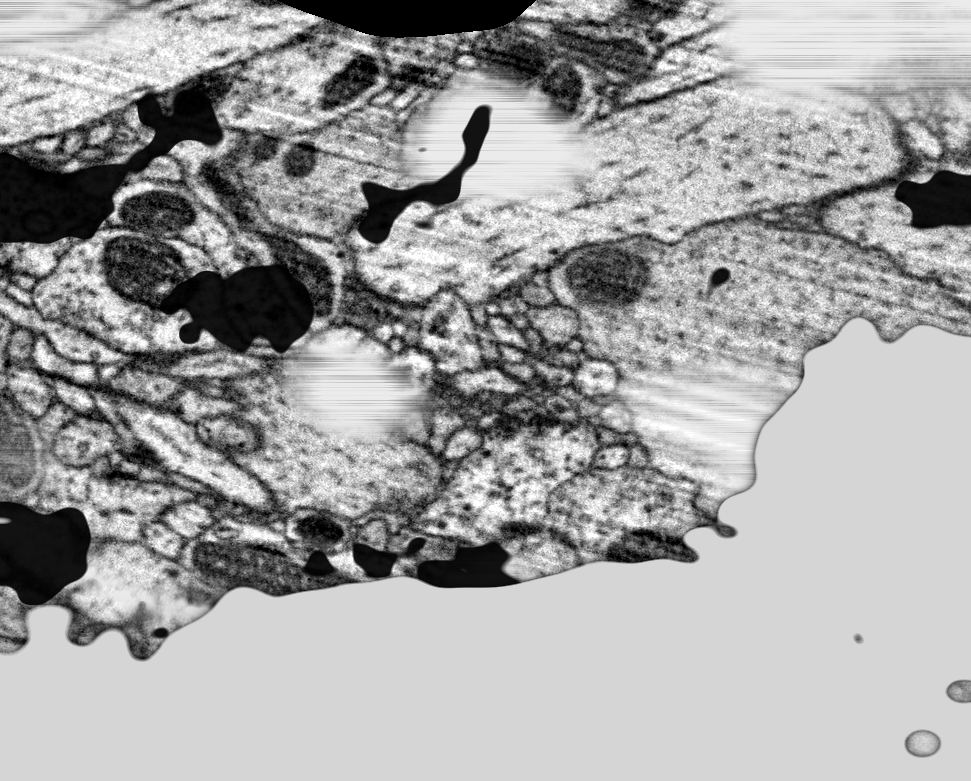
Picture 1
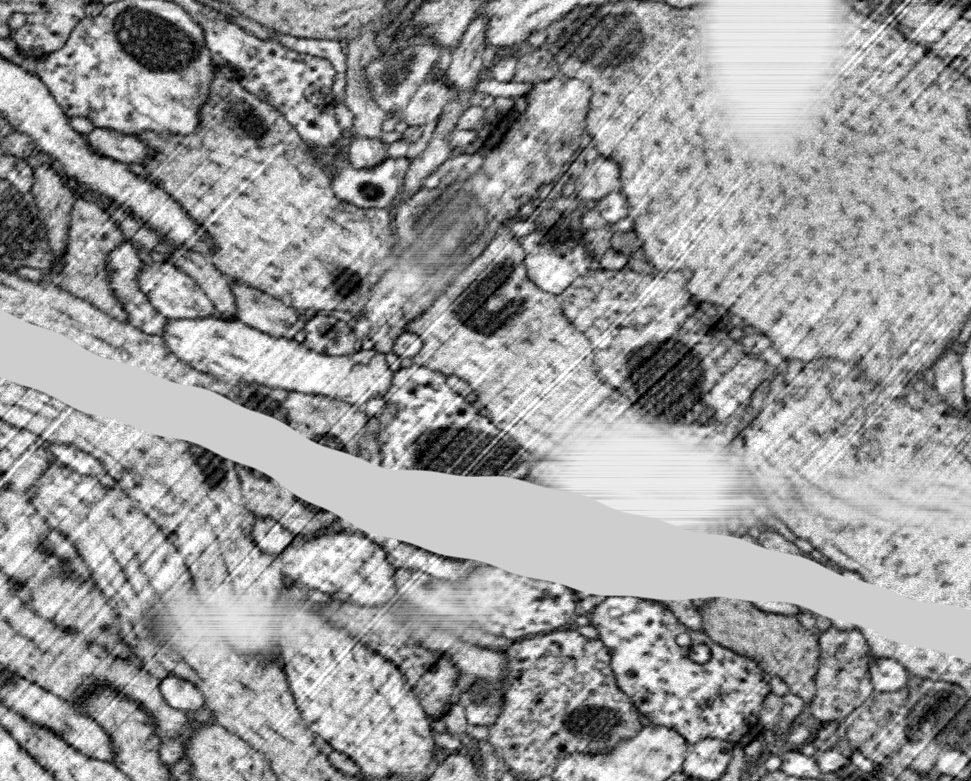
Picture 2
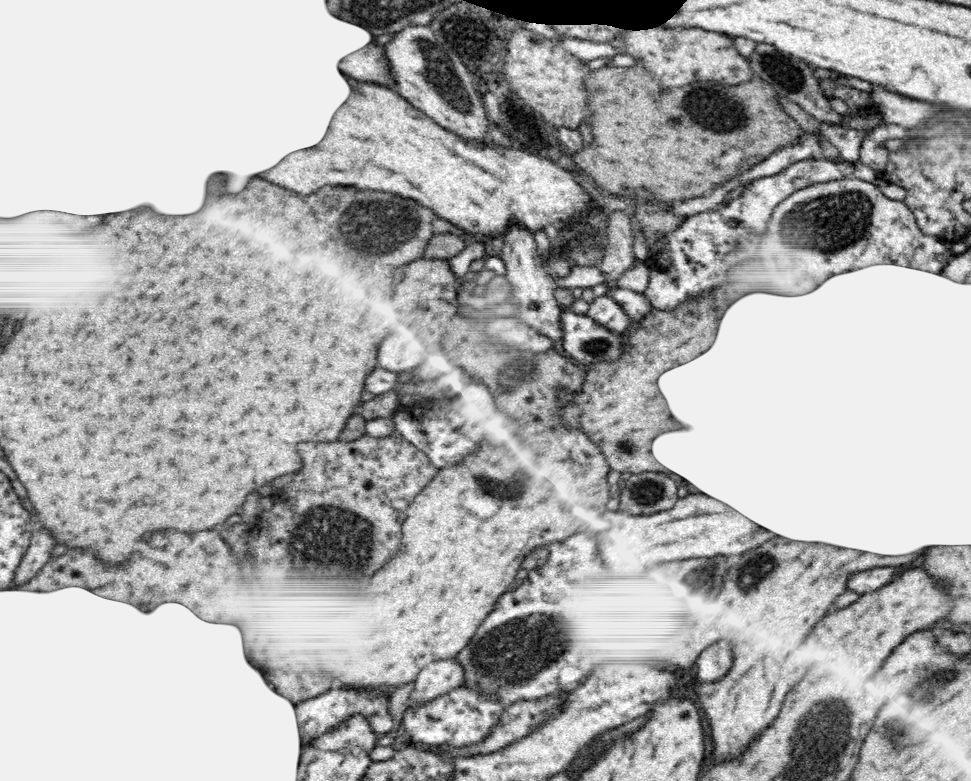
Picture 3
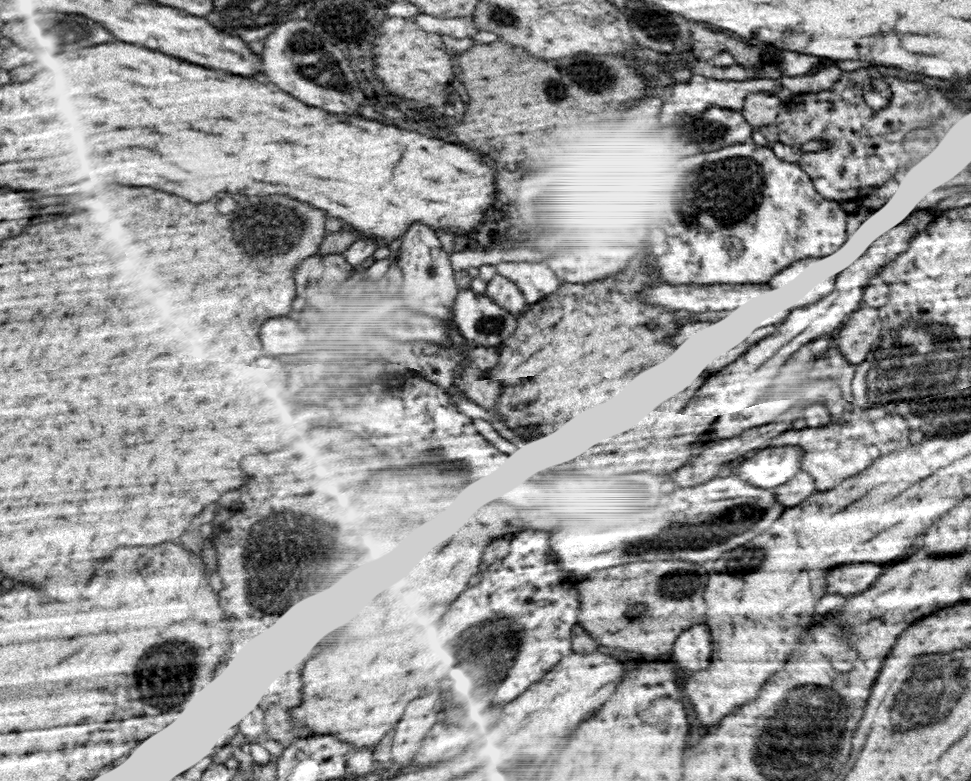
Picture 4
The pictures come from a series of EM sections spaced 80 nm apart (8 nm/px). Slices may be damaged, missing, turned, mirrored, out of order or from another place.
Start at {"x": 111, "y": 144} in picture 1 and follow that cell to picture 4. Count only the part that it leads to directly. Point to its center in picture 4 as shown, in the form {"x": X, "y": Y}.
{"x": 761, "y": 109}

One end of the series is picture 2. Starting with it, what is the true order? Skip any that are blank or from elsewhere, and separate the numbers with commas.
2, 3, 4, 1

